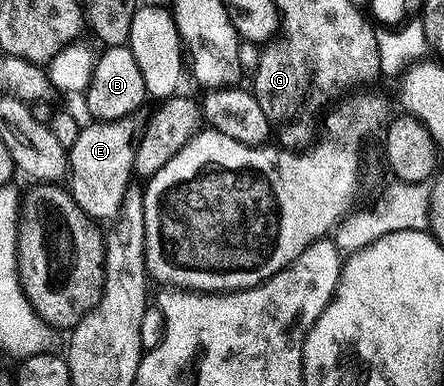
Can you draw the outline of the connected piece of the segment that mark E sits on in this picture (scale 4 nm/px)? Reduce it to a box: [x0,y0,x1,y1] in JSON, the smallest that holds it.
[69,116,141,223]

